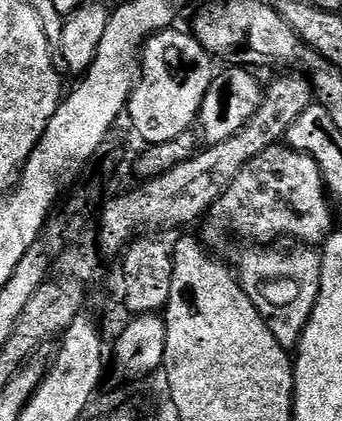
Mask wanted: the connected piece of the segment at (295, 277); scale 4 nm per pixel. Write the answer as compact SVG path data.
M254 244L249 247L238 258L236 274L242 283L244 292L256 304L256 308L266 318L268 328L272 328L272 336L284 344L297 343L306 331L314 305L318 299L318 293L322 287L322 255L314 248L294 248L298 250L274 250L278 248L267 248L262 244Z

